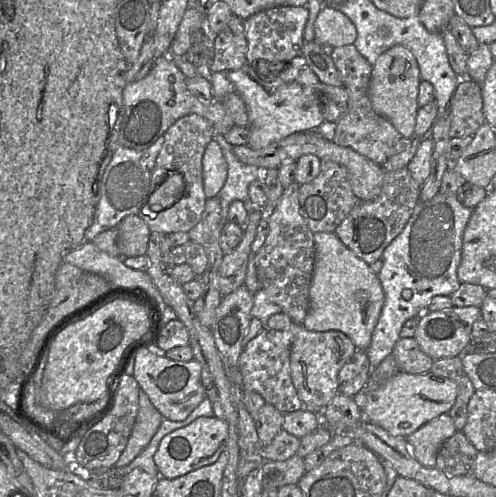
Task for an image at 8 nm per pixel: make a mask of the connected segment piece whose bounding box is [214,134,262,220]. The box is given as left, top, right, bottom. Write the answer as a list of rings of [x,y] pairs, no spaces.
[[[216,134],[214,139],[219,143],[227,162],[227,178],[217,195],[222,216],[227,220],[229,206],[234,200],[249,204],[248,186],[262,178],[262,169],[242,163],[235,156],[233,145],[226,141],[223,134]]]

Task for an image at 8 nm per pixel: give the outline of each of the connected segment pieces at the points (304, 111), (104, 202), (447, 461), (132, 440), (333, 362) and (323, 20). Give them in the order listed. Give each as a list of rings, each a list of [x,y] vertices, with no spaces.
[[[304,59],[293,60],[274,80],[262,80],[257,75],[260,71],[258,63],[256,71],[252,66],[246,64],[239,70],[226,72],[247,108],[250,130],[247,145],[258,150],[293,133],[317,130],[325,121],[319,99],[319,83],[321,82]]]
[[[160,136],[149,148],[142,151],[118,146],[104,172],[103,192],[94,220],[85,231],[85,242],[91,242],[101,232],[117,228],[126,216],[139,213],[148,201],[152,171],[163,145],[164,136]]]
[[[457,431],[440,447],[436,467],[448,475],[473,474],[473,466],[478,451],[462,431]]]
[[[140,388],[136,421],[127,445],[115,466],[129,465],[146,448],[163,420],[163,415]]]
[[[283,311],[269,317],[267,327],[273,330],[290,331],[294,341],[290,351],[291,377],[298,396],[305,407],[318,411],[325,408],[338,393],[338,374],[355,354],[356,346],[340,331],[309,331],[294,323]]]
[[[323,6],[314,25],[314,41],[333,48],[353,44],[357,30],[352,21],[336,8]]]

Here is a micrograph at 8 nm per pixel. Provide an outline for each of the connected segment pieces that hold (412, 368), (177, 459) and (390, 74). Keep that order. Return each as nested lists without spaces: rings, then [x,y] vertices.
[[[414,337],[400,338],[392,350],[392,355],[399,371],[409,374],[429,373],[434,361],[421,350]]]
[[[216,416],[199,417],[185,427],[167,434],[159,443],[154,455],[155,464],[161,477],[173,479],[203,466],[215,463],[227,449],[229,425]]]
[[[395,45],[382,53],[372,67],[369,97],[373,109],[388,119],[405,138],[414,138],[420,71],[414,55],[403,45]]]

